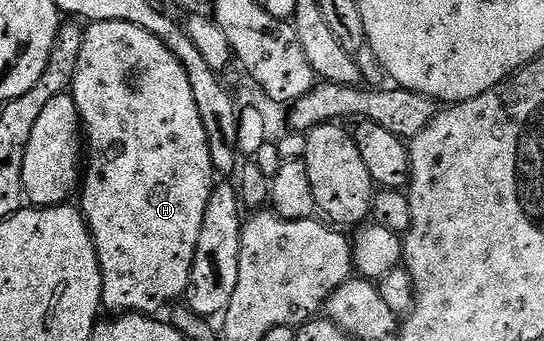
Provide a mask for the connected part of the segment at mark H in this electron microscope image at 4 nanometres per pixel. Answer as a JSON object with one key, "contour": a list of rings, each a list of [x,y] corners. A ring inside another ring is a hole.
{"contour":[[[94,21],[84,30],[84,34],[83,51],[79,51],[79,67],[73,76],[71,95],[77,104],[83,126],[83,137],[87,142],[87,164],[83,169],[83,184],[79,189],[79,198],[81,197],[79,208],[89,225],[99,259],[103,279],[101,303],[106,310],[110,309],[110,314],[113,315],[123,313],[157,315],[160,314],[160,309],[168,310],[174,303],[180,302],[185,292],[189,290],[191,267],[195,259],[195,251],[199,247],[199,235],[203,231],[207,205],[215,184],[215,170],[211,163],[207,131],[203,131],[203,119],[199,117],[199,107],[195,103],[195,94],[191,91],[191,79],[187,79],[187,71],[183,63],[179,63],[179,59],[175,59],[175,55],[167,47],[163,47],[163,43],[155,39],[155,35],[143,31],[143,27],[135,27],[131,23],[122,21]]]}

